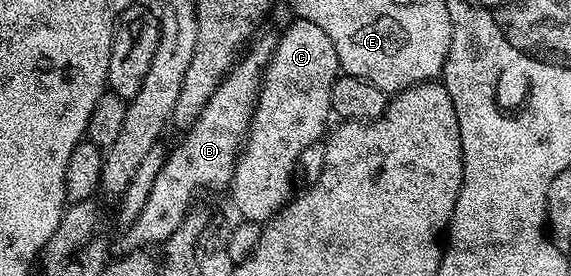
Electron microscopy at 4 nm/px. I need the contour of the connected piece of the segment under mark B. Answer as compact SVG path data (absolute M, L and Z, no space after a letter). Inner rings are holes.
M276 34L265 35L262 39L254 38L241 58L237 60L237 64L229 70L229 74L217 86L215 93L211 93L211 101L207 101L201 116L182 134L185 136L182 137L181 144L168 152L165 164L155 178L151 193L148 194L143 211L139 217L135 218L131 226L124 228L123 235L125 236L121 239L122 248L120 249L122 252L149 249L152 248L152 243L165 244L167 237L171 237L171 233L175 233L175 229L179 229L179 221L183 221L183 217L190 207L194 206L196 199L193 198L196 197L200 187L205 191L222 192L228 188L229 182L233 180L233 166L237 163L237 152L245 141L245 134L249 131L249 122L261 92L261 78L265 75L265 66L271 61L273 50L277 47L277 40Z

